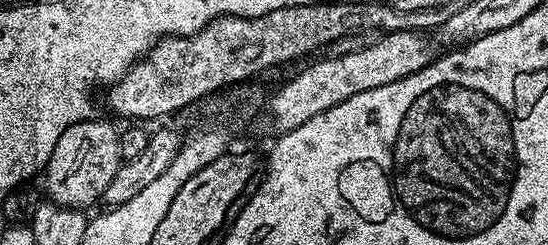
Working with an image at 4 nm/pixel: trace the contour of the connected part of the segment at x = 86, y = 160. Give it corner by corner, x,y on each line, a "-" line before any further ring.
90,120
67,128
67,132
59,136
59,144
55,144
55,152
51,152
43,171
48,201
54,206
80,211
84,211
85,206
92,202
100,203
104,199
107,184
111,184
122,161
118,127
113,127
109,122

